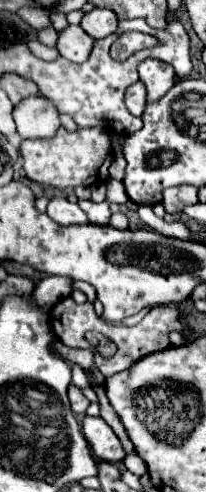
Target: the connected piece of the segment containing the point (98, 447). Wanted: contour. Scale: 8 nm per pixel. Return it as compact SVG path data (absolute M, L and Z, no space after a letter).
M85 416L81 426L83 426L83 434L97 458L101 458L105 462L119 462L125 458L119 438L113 434L109 424L105 424L103 418Z

